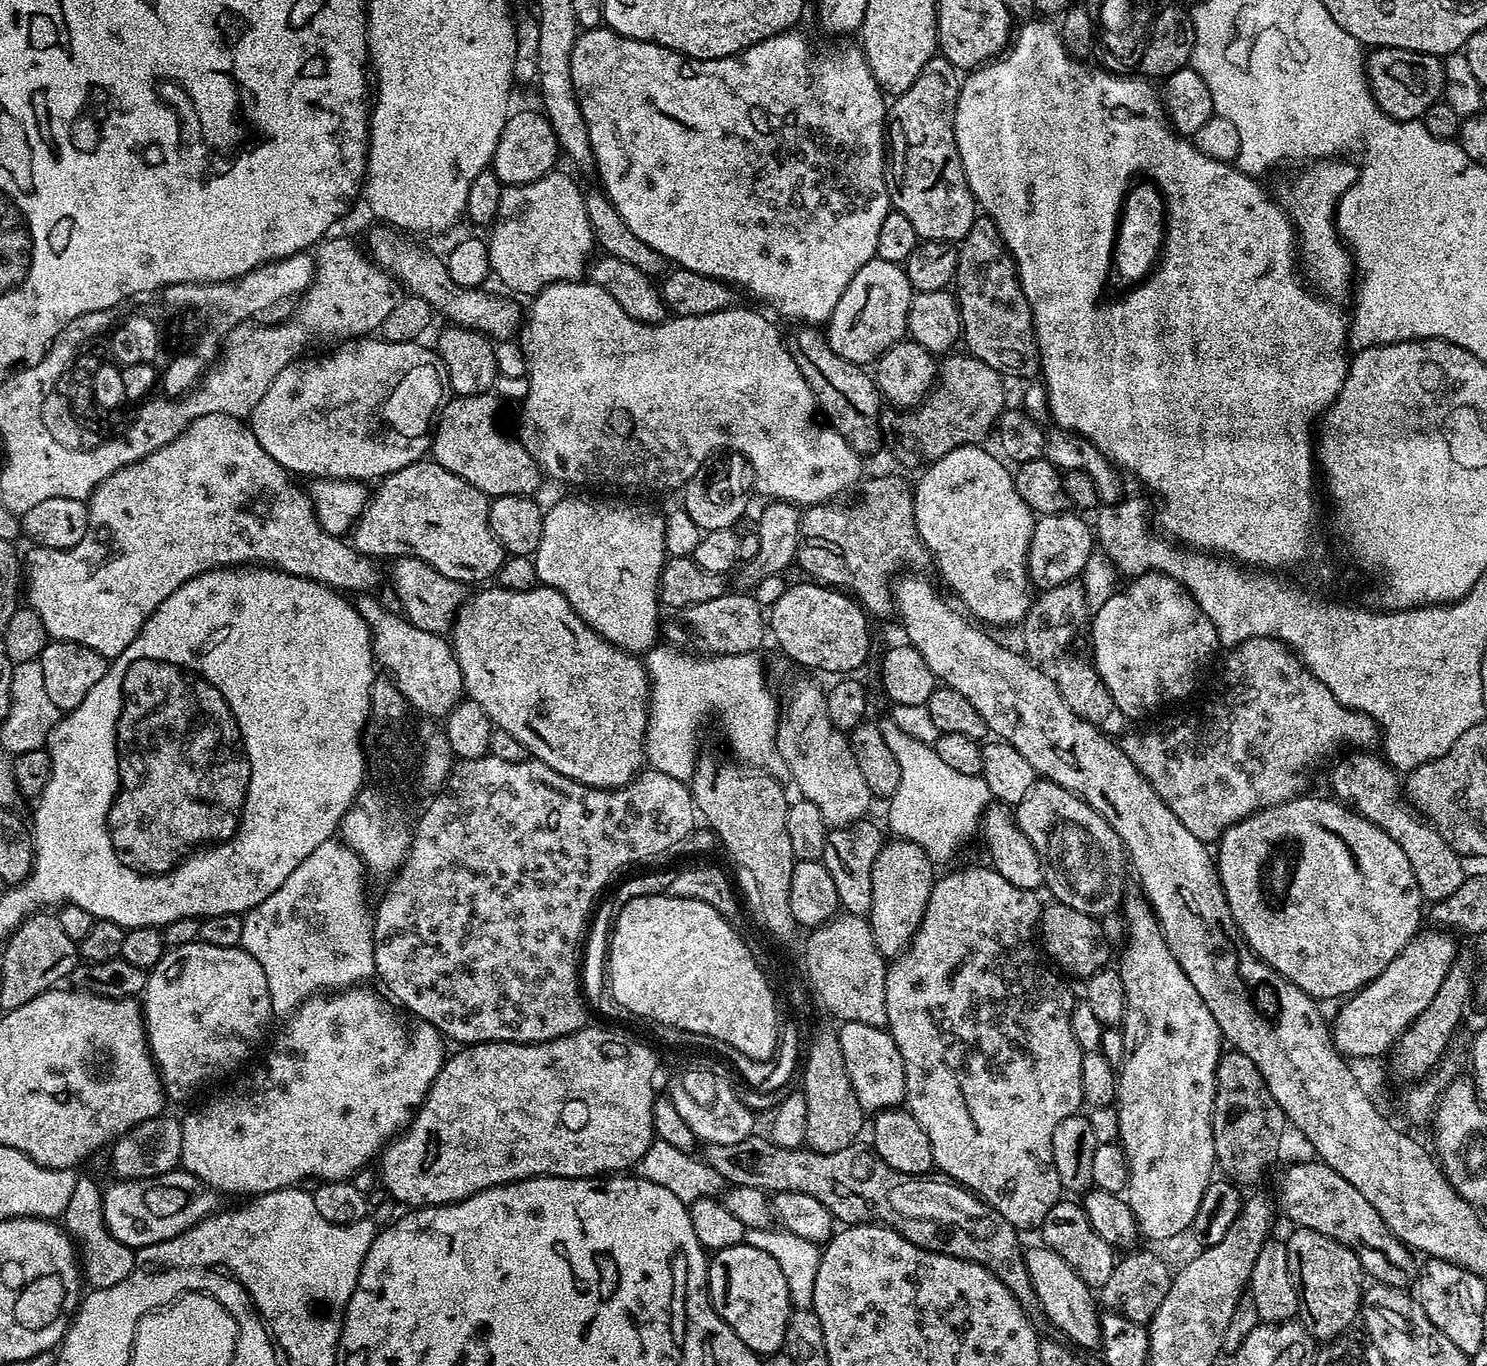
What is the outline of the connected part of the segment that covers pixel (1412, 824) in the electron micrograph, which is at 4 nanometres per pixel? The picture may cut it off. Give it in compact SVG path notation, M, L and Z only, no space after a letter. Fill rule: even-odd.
M1372 750L1353 752L1356 752L1353 756L1348 756L1333 766L1331 795L1341 802L1347 802L1361 816L1374 822L1382 830L1386 830L1386 834L1390 834L1390 838L1394 838L1394 842L1398 842L1398 846L1402 846L1402 854L1406 854L1406 859L1410 862L1410 870L1414 870L1414 882L1418 882L1418 890L1425 901L1435 902L1442 898L1450 898L1450 894L1454 894L1454 890L1458 890L1458 886L1462 886L1462 882L1466 879L1465 861L1444 841L1442 834L1438 834L1435 826L1429 824L1412 807L1402 791L1401 777L1400 780L1396 777L1397 769L1389 764L1383 755L1375 756Z

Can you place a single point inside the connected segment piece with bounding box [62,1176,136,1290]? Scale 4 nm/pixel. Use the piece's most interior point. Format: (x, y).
(105, 1261)

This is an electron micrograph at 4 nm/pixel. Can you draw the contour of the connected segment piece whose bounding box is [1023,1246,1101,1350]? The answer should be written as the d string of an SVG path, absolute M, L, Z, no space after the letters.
M1037 1246L1029 1252L1027 1249L1023 1257L1026 1270L1030 1274L1032 1289L1036 1295L1036 1304L1044 1311L1045 1318L1061 1332L1059 1335L1069 1336L1069 1338L1064 1338L1071 1341L1077 1349L1099 1349L1101 1313L1096 1312L1098 1300L1093 1289L1089 1288L1086 1282L1082 1282L1082 1278L1078 1278L1078 1274L1074 1274L1074 1270L1070 1270L1068 1263L1058 1254L1054 1254L1054 1250Z

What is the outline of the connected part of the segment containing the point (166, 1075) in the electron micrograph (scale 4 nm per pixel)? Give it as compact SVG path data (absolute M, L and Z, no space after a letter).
M193 942L186 946L171 947L165 951L164 956L149 971L147 986L142 993L142 1011L144 1013L145 1032L148 1035L148 1045L152 1051L153 1060L160 1070L160 1077L164 1083L165 1093L172 1099L184 1100L192 1096L207 1080L236 1068L252 1052L252 1047L260 1040L260 1035L268 1028L268 1019L273 1019L272 999L270 998L270 986L266 986L266 974L262 974L262 966L250 958L250 954L243 948L223 948L222 946L210 946Z

